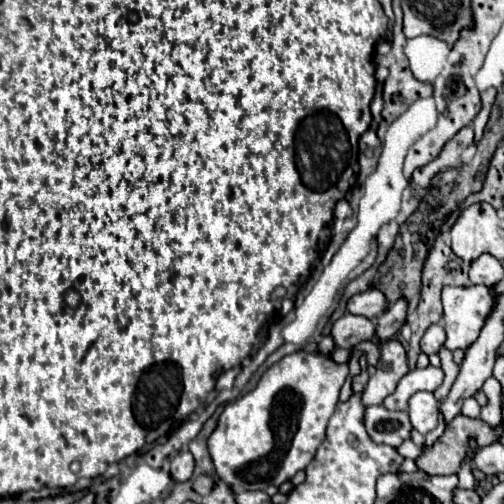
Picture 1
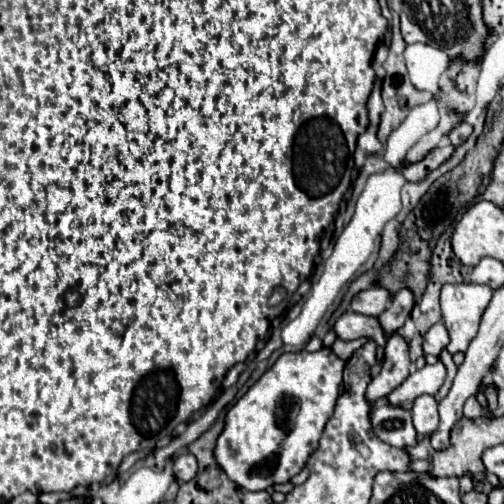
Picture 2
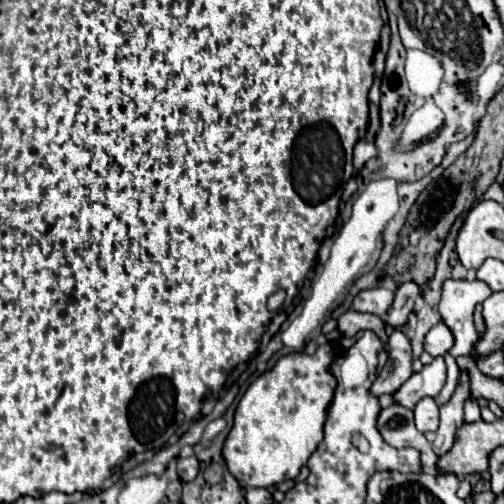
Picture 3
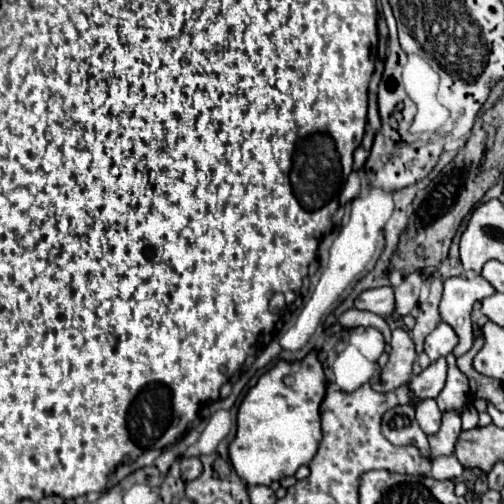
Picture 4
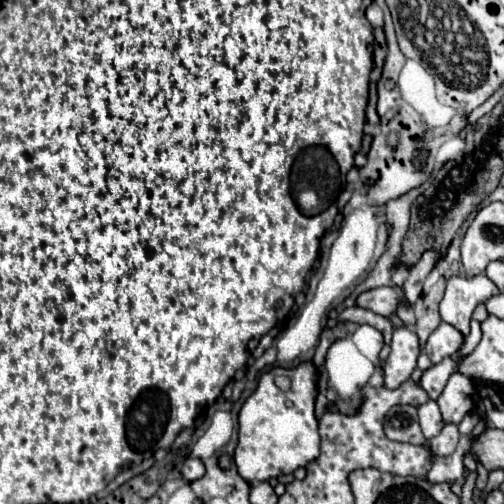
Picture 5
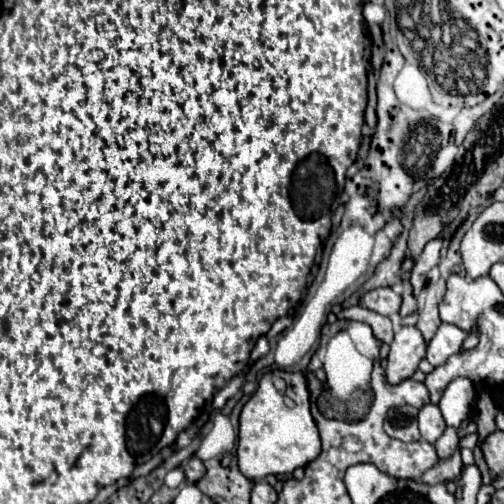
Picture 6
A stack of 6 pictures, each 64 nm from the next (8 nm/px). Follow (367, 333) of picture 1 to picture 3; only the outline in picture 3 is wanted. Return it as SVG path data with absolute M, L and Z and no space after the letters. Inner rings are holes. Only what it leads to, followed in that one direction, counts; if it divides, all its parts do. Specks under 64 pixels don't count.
M348 310L338 318L338 330L346 338L354 338L362 330L372 330L372 332L376 332L376 336L380 336L382 344L388 342L386 324L382 322L382 318L378 318L374 314L362 314L356 310Z

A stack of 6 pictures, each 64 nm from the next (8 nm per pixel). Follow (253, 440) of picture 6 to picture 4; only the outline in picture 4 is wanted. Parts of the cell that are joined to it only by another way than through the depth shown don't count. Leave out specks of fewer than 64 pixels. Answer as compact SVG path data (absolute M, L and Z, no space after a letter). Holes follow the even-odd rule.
M322 348L306 354L298 362L280 360L262 374L244 396L236 416L236 436L228 446L230 462L246 486L270 486L286 476L294 476L302 464L308 464L322 440L320 404L326 396L326 374L318 358ZM292 376L294 384L286 386L284 378Z

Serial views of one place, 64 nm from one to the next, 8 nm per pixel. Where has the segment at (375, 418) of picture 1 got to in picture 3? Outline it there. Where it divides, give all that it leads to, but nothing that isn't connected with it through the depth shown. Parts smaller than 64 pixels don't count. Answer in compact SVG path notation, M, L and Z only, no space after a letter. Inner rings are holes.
M392 404L390 408L380 410L378 432L394 448L406 448L406 446L416 448L422 454L420 456L422 470L426 474L434 474L436 472L438 456L432 452L432 448L430 448L428 440L424 438L424 434L416 430L412 410L404 408L400 404Z

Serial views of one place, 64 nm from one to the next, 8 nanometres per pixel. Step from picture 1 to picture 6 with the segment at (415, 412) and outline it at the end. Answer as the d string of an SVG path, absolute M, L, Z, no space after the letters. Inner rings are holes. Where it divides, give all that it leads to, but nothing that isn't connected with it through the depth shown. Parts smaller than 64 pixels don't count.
M426 404L420 408L418 414L418 424L420 424L420 434L424 440L428 440L430 444L436 442L440 438L440 434L446 428L446 422L440 414L440 408L436 404Z

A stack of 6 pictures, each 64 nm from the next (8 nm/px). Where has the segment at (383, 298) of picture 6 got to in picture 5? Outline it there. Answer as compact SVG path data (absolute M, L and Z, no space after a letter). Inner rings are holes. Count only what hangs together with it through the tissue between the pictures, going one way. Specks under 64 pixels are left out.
M390 286L374 288L374 290L368 290L368 292L362 292L356 300L356 306L372 310L372 312L388 318L398 308L398 294Z

